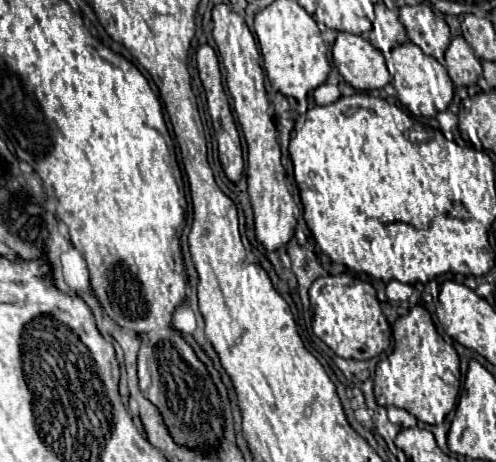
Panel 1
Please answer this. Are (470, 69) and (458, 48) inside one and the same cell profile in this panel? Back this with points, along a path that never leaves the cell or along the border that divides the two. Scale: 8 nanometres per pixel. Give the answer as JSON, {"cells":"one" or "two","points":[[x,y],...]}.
{"cells":"one","points":[[470,58]]}

